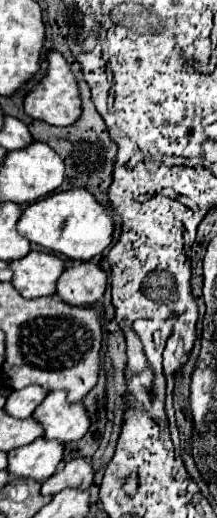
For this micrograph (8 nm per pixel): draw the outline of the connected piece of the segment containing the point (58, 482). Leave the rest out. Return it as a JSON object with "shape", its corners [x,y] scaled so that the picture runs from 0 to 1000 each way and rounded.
{"shape":[[[341,884],[323,892],[304,892],[304,900],[240,915],[184,942],[184,950],[203,958],[249,958],[267,954],[276,946],[304,946],[304,942],[359,942],[359,946],[396,946],[415,934],[424,934],[424,919],[433,919],[433,907],[415,900],[406,888],[387,884]]]}

